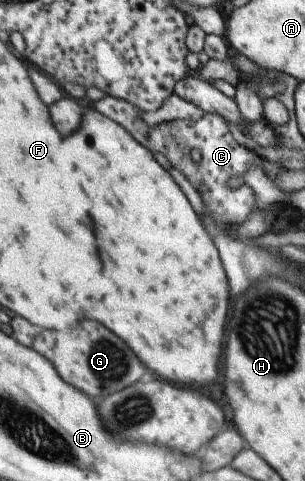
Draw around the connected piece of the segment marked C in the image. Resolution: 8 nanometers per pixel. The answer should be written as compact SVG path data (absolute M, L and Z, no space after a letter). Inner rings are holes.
M106 96L95 102L95 108L102 112L104 116L112 118L118 122L132 136L152 152L164 154L172 164L184 174L186 180L191 182L192 186L200 193L205 204L205 209L212 214L216 224L220 226L238 226L242 224L252 210L256 210L256 194L250 186L242 184L239 188L230 188L230 178L232 176L241 176L248 172L248 168L256 162L266 170L270 182L276 186L275 180L279 172L284 168L280 163L273 163L267 158L259 156L246 147L241 146L230 132L228 122L220 114L204 113L198 120L175 119L157 124L157 127L151 128L142 118L144 111L138 110L126 100ZM191 150L199 150L201 161L195 163L191 159Z

